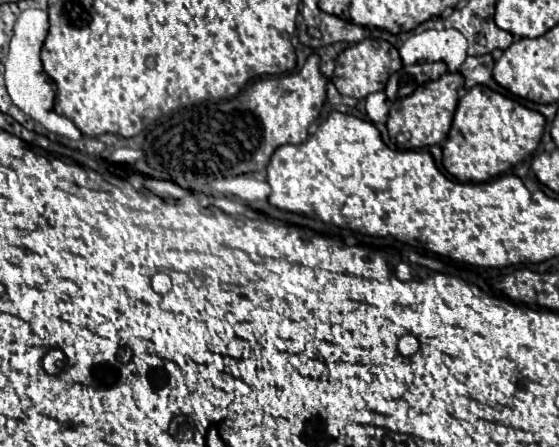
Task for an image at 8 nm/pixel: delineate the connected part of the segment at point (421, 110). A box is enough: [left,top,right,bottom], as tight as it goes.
[386,72,464,148]

